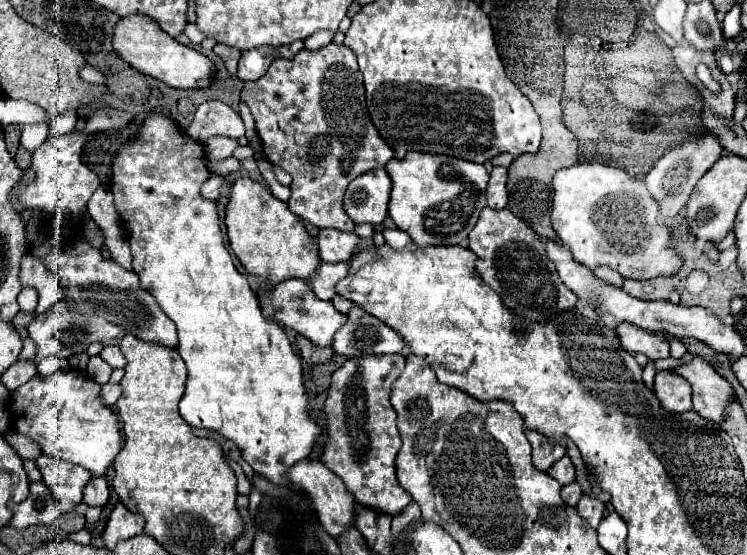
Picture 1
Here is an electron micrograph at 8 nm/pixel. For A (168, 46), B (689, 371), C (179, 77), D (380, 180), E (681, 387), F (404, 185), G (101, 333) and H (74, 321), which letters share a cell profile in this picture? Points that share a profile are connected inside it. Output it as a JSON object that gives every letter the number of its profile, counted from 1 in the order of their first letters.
{"A":1,"B":2,"C":1,"D":3,"E":4,"F":5,"G":6,"H":6}

